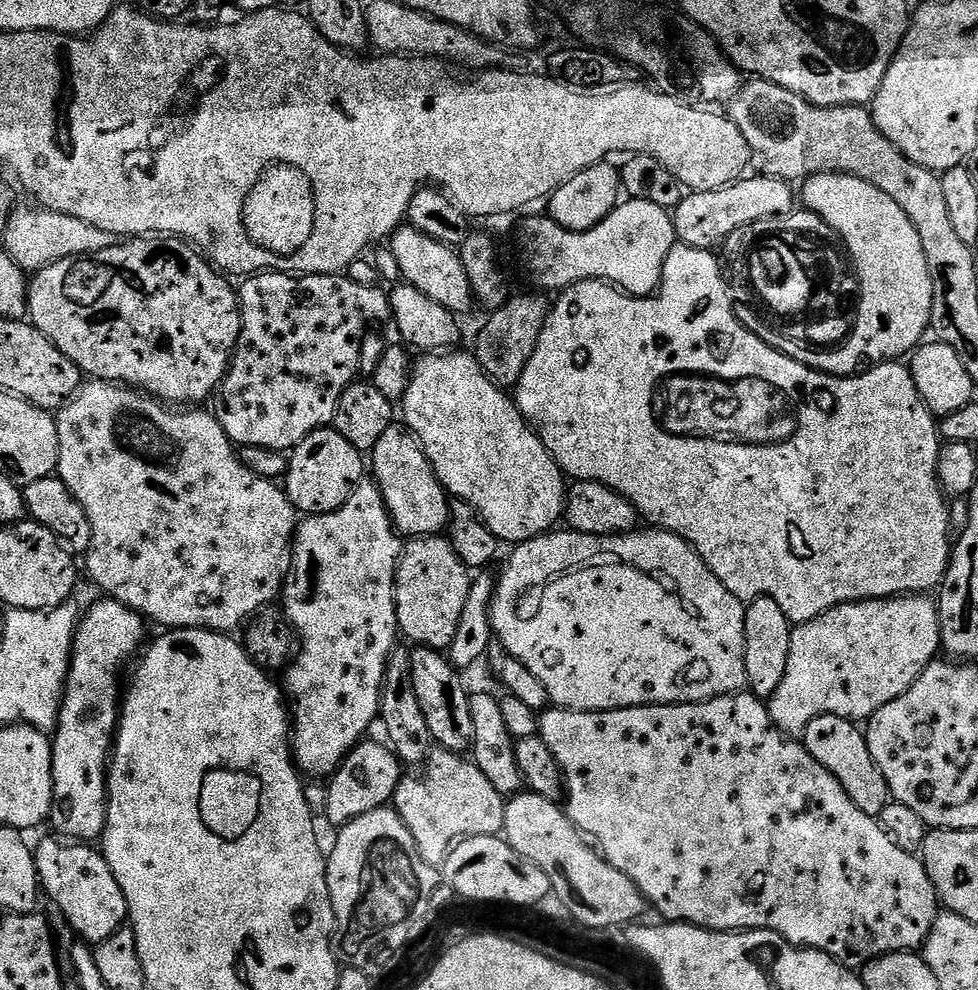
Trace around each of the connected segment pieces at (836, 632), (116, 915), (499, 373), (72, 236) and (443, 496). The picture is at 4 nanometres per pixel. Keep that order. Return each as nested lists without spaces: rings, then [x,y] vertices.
[[[909,594],[890,600],[839,604],[818,618],[793,627],[786,674],[778,690],[767,701],[768,714],[773,724],[789,738],[799,737],[814,718],[826,714],[853,722],[867,722],[879,708],[886,706],[886,702],[894,702],[894,698],[906,694],[940,651],[940,609],[931,595]]]
[[[63,839],[44,840],[35,845],[36,872],[40,876],[43,895],[56,903],[64,920],[77,932],[81,941],[95,946],[110,938],[128,919],[126,898],[122,886],[114,878],[103,851],[84,842],[65,842]]]
[[[509,295],[504,305],[495,309],[489,315],[492,317],[481,326],[476,336],[474,355],[484,373],[499,388],[515,389],[516,383],[522,378],[522,370],[526,370],[526,362],[530,362],[530,354],[534,354],[534,346],[538,346],[538,338],[549,311],[549,301],[544,301],[540,296]]]
[[[20,206],[13,211],[6,238],[2,241],[3,251],[14,258],[14,262],[18,262],[23,272],[35,274],[59,260],[68,260],[71,256],[88,256],[92,252],[106,250],[114,243],[112,234],[84,224],[78,218],[52,212],[49,208],[31,207]]]
[[[390,427],[378,438],[378,446],[370,453],[370,476],[384,499],[392,527],[401,537],[439,536],[447,529],[450,497],[438,482],[423,446],[407,427]]]

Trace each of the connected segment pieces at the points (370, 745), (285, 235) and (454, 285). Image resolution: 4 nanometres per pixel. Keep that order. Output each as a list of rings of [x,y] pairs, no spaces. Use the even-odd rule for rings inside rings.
[[[361,741],[345,756],[343,763],[332,774],[326,786],[327,794],[324,816],[336,827],[343,827],[370,810],[385,807],[396,795],[402,779],[402,765],[395,753],[385,744]]]
[[[269,161],[266,168],[245,193],[240,228],[255,251],[267,251],[287,262],[301,252],[303,243],[315,229],[319,215],[315,183],[303,169],[291,162]]]
[[[401,226],[390,237],[390,249],[397,259],[401,277],[418,290],[422,290],[426,298],[457,314],[463,314],[468,307],[473,307],[472,287],[465,276],[459,255],[449,245],[431,240],[429,236],[411,226]]]

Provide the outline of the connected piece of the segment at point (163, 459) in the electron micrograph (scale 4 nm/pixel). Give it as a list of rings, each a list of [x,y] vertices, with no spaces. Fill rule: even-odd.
[[[93,379],[91,382],[81,383],[80,388],[76,391],[76,395],[55,413],[56,429],[58,430],[58,462],[56,463],[56,472],[60,480],[66,482],[66,490],[70,490],[70,494],[74,494],[74,498],[78,498],[78,502],[82,506],[82,510],[86,510],[86,518],[90,518],[90,546],[86,553],[86,561],[88,560],[88,576],[101,588],[105,597],[117,600],[120,604],[125,604],[127,608],[133,608],[139,616],[144,617],[145,621],[161,624],[161,629],[175,630],[177,628],[206,628],[209,632],[222,632],[225,634],[235,633],[235,628],[243,629],[248,621],[260,611],[261,608],[267,608],[273,603],[272,600],[281,595],[282,592],[282,569],[286,564],[286,557],[289,555],[292,546],[292,537],[296,533],[298,523],[298,513],[292,504],[288,501],[287,491],[279,483],[262,478],[258,474],[254,474],[254,470],[250,470],[241,462],[237,449],[232,443],[232,439],[224,433],[222,426],[216,420],[215,415],[211,411],[200,412],[204,410],[177,410],[172,406],[165,406],[161,401],[135,389],[129,388],[123,384],[114,384],[106,380]]]

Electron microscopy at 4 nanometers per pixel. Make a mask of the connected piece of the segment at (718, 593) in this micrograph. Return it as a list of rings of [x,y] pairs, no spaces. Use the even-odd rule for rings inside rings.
[[[649,527],[648,532],[637,530],[626,532],[622,536],[591,536],[590,534],[582,534],[571,530],[560,531],[553,530],[543,536],[535,536],[533,540],[526,540],[523,544],[517,544],[511,549],[512,553],[509,554],[508,561],[505,562],[504,569],[501,570],[500,576],[498,575],[496,580],[496,592],[492,596],[490,609],[494,636],[501,640],[509,655],[526,666],[526,670],[530,670],[530,673],[534,674],[539,682],[542,682],[542,686],[546,688],[549,701],[555,707],[568,708],[572,712],[609,712],[615,708],[637,708],[643,704],[700,704],[704,700],[712,700],[715,696],[730,696],[739,693],[747,685],[748,675],[744,669],[745,601],[738,599],[734,594],[730,594],[730,590],[726,590],[726,586],[722,586],[722,582],[718,582],[718,578],[714,578],[714,574],[708,569],[706,562],[702,562],[702,558],[692,549],[691,544],[687,544],[682,537],[675,536],[672,532],[665,532],[654,527]]]

